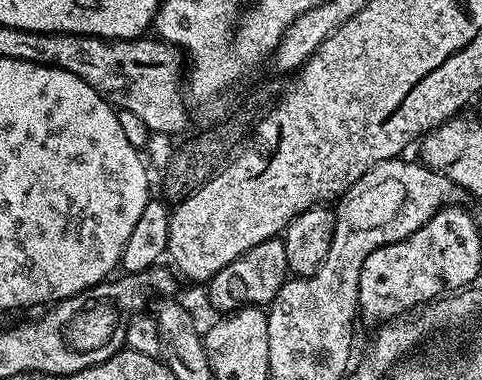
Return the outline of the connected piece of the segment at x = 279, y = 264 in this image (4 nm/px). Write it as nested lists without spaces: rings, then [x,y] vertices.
[[[271,237],[258,243],[258,247],[250,247],[250,251],[234,259],[234,263],[222,267],[222,271],[218,271],[218,275],[214,275],[212,280],[207,282],[208,301],[220,315],[245,309],[247,305],[267,307],[278,295],[288,276],[284,242],[280,237]]]

